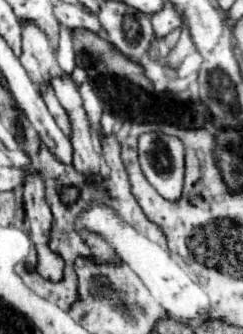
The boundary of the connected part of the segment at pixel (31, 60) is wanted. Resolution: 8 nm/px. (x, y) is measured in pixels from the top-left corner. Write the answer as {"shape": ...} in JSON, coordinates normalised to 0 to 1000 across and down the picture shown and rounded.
{"shape":[[[144,63],[86,69],[86,111],[95,111],[95,153],[86,153],[86,195],[111,207],[128,243],[144,254],[202,249],[210,231],[251,225],[235,177],[202,141],[193,105],[160,87]]]}

